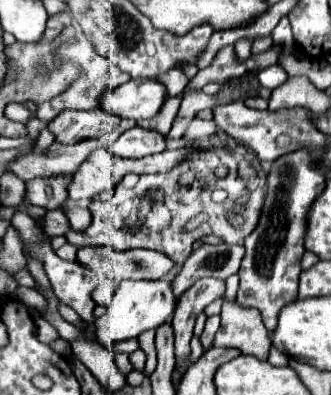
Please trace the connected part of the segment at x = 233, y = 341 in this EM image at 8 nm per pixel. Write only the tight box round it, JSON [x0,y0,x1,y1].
[212,303,270,361]

